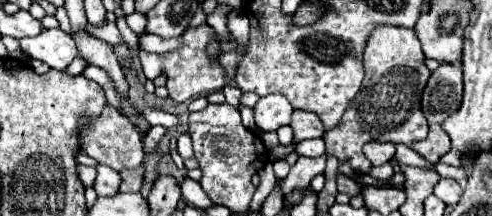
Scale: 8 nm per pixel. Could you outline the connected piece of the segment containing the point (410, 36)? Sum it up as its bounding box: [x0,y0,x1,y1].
[323,25,431,173]

